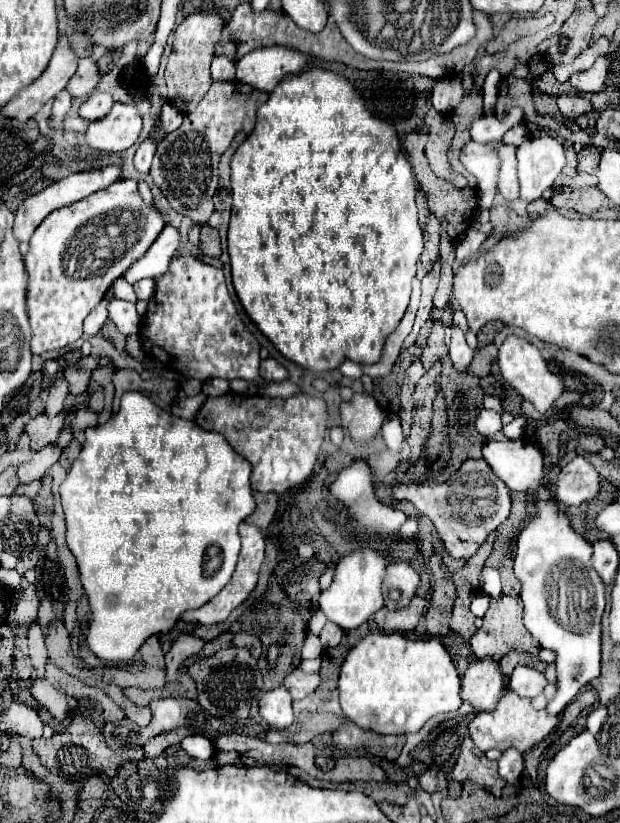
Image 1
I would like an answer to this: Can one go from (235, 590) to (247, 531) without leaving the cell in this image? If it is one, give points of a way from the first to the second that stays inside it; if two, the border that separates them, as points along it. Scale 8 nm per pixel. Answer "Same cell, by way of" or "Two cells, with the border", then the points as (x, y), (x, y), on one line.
Same cell, by way of (251, 539)

